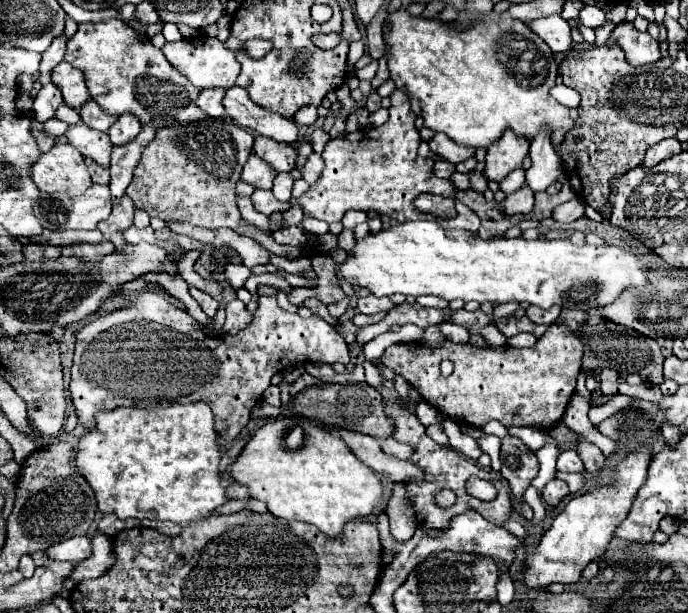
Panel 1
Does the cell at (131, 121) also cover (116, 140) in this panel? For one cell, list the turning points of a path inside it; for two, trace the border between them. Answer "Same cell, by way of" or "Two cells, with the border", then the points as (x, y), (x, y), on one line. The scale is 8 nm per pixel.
Same cell, by way of (121, 139)

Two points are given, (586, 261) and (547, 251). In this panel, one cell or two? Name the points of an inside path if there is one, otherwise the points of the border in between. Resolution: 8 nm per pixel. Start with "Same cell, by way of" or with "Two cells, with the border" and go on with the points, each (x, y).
Same cell, by way of (567, 258)

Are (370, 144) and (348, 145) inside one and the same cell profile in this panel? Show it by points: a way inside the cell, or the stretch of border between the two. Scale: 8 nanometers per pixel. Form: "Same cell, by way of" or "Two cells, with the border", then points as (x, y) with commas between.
Same cell, by way of (358, 148)

